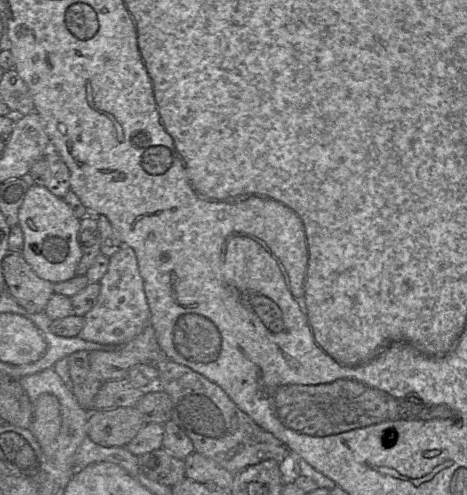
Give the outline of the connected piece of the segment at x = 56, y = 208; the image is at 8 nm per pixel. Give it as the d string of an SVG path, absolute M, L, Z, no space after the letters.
M33 184L28 188L18 217L18 225L24 238L21 254L40 278L58 283L77 275L76 270L81 259L78 242L80 219L63 198L54 195L46 186Z

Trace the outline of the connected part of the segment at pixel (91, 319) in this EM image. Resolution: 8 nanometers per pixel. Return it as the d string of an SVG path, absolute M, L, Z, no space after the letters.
M124 247L109 257L108 269L99 284L100 294L97 302L84 315L84 326L78 337L104 345L124 344L151 323L143 279L139 272L136 253L131 247Z

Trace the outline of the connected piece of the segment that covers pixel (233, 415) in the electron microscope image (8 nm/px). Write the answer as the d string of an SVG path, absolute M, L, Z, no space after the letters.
M172 360L154 365L157 365L159 370L160 388L172 401L172 420L189 436L195 452L213 460L232 474L268 459L281 463L288 455L289 448L243 412L220 386L191 368Z

